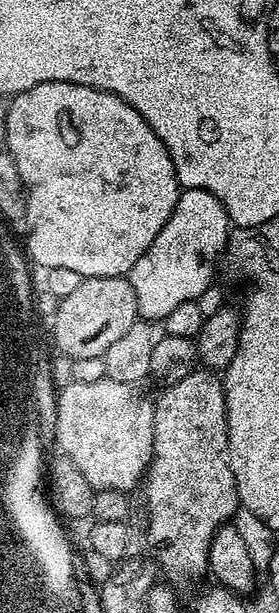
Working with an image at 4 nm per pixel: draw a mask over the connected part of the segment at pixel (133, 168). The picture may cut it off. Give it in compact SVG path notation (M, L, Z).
M56 80L43 84L43 192L25 192L25 252L32 265L40 264L43 270L64 267L82 278L122 277L161 234L180 191L167 147L136 108L100 88Z

